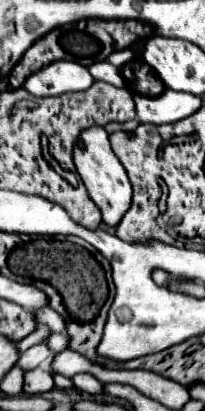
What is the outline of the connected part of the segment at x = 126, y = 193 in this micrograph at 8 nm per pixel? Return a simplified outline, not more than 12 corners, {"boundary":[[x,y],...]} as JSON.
{"boundary":[[105,128],[83,130],[77,174],[117,226],[131,206],[131,184]]}

